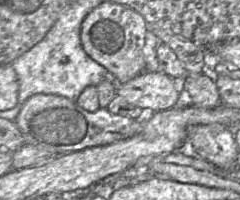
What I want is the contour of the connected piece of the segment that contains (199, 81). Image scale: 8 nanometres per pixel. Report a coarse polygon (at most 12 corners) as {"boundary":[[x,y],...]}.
{"boundary":[[209,72],[182,79],[182,99],[212,109],[221,98]]}

